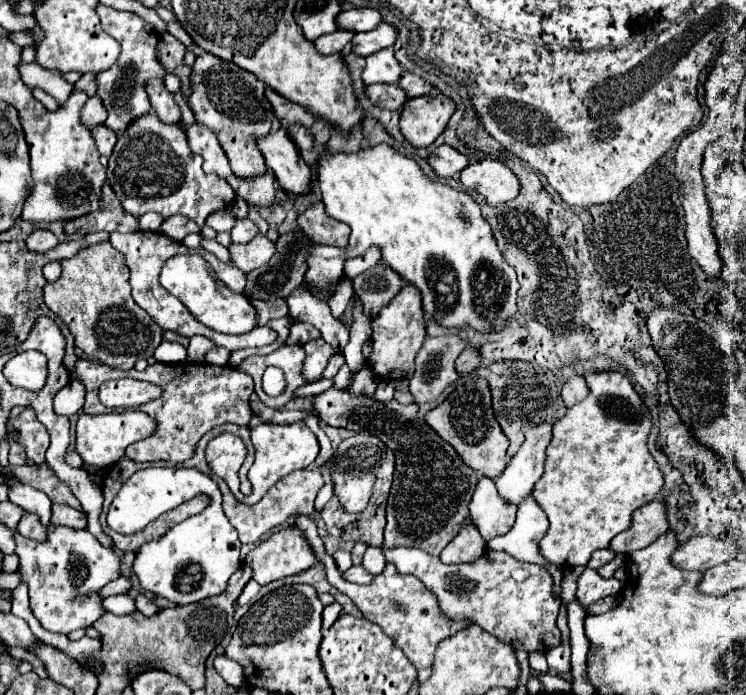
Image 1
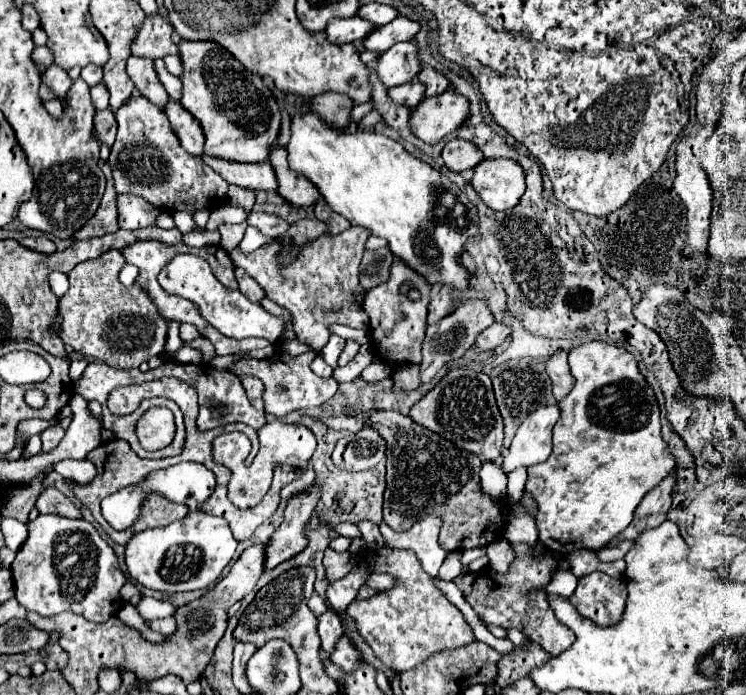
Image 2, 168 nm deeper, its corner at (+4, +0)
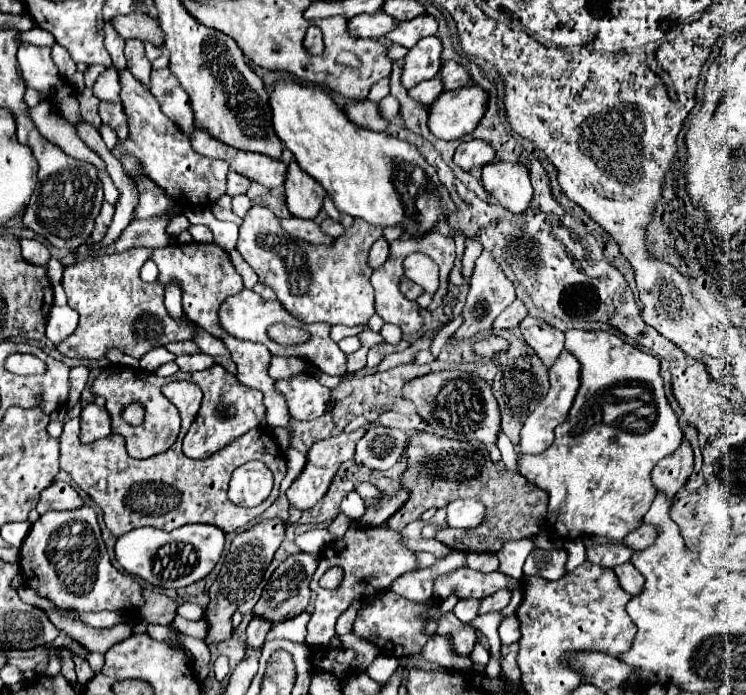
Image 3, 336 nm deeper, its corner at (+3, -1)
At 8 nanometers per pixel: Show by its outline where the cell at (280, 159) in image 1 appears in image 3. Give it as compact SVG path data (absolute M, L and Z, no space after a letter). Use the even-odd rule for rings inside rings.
M291 160L285 176L285 200L289 212L297 218L315 218L325 196L327 194L319 182L309 178L309 174L305 174L297 162Z

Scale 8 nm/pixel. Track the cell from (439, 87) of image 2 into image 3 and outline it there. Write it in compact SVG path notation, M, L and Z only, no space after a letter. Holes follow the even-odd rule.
M451 60L443 62L443 66L441 66L441 70L439 70L437 76L441 78L445 90L455 90L455 88L461 88L461 86L465 86L469 82L467 70L461 64L451 62Z

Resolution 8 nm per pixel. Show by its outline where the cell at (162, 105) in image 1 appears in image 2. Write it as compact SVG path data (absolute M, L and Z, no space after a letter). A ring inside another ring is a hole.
M130 57L126 61L126 71L130 75L130 79L134 81L136 89L140 91L140 95L148 97L154 105L164 107L164 101L168 99L166 89L162 87L162 83L156 77L152 59L144 59L144 57Z

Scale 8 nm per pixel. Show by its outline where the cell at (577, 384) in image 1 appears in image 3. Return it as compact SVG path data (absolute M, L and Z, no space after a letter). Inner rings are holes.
M527 316L521 322L521 334L525 342L535 350L535 354L543 360L543 364L549 368L557 358L561 356L561 350L565 348L565 336L557 328L545 324L539 318Z

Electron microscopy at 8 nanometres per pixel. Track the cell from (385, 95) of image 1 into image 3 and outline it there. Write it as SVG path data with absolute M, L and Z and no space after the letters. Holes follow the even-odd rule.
M431 78L425 82L419 82L417 86L413 86L409 90L409 96L417 102L421 102L423 106L431 106L431 102L443 92L443 82L439 78Z

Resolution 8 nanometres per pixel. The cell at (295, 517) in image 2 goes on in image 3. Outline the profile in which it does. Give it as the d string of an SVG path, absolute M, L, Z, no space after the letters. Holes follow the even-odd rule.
M369 424L359 426L351 434L345 434L343 432L339 436L331 436L331 438L321 440L321 442L315 442L311 446L311 450L307 454L307 466L305 466L305 470L301 472L301 476L287 490L287 498L289 498L289 504L293 508L297 508L297 510L309 510L309 508L313 508L327 494L327 490L329 490L329 486L331 486L331 482L333 482L333 478L337 474L337 468L341 466L341 462L353 458L355 444L367 432L367 428L369 428Z

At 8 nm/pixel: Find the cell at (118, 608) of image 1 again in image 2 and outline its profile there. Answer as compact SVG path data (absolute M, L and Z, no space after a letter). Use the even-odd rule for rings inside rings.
M142 597L138 603L138 611L146 621L152 621L152 619L162 619L162 617L172 617L176 613L176 607L170 601Z

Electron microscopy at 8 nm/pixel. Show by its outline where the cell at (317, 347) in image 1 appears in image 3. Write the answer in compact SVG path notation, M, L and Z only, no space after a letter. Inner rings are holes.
M253 206L239 228L237 250L255 270L259 282L269 286L277 294L277 300L283 304L283 308L295 318L301 318L301 322L365 326L375 314L367 254L371 244L381 234L381 228L363 220L355 220L355 224L335 238L333 244L319 246L289 236L269 208Z

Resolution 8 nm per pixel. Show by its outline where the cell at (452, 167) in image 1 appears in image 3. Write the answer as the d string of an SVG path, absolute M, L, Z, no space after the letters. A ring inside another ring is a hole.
M467 140L467 142L461 142L455 150L455 156L453 156L453 162L463 168L463 170L471 170L471 168L481 168L489 162L495 160L495 150L483 142L483 140Z

